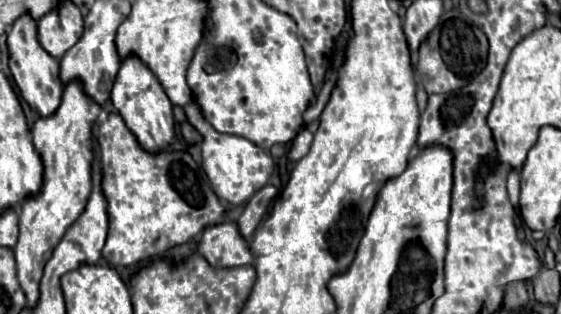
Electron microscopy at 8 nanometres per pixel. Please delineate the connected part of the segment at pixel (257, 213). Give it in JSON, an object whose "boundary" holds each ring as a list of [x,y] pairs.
{"boundary":[[[266,184],[260,192],[256,192],[256,194],[248,200],[242,216],[238,218],[240,232],[242,232],[242,236],[244,236],[246,240],[250,240],[250,238],[254,236],[254,230],[258,228],[260,220],[264,218],[266,210],[268,210],[270,202],[276,198],[276,194],[278,194],[278,188],[272,186],[272,184]]]}

